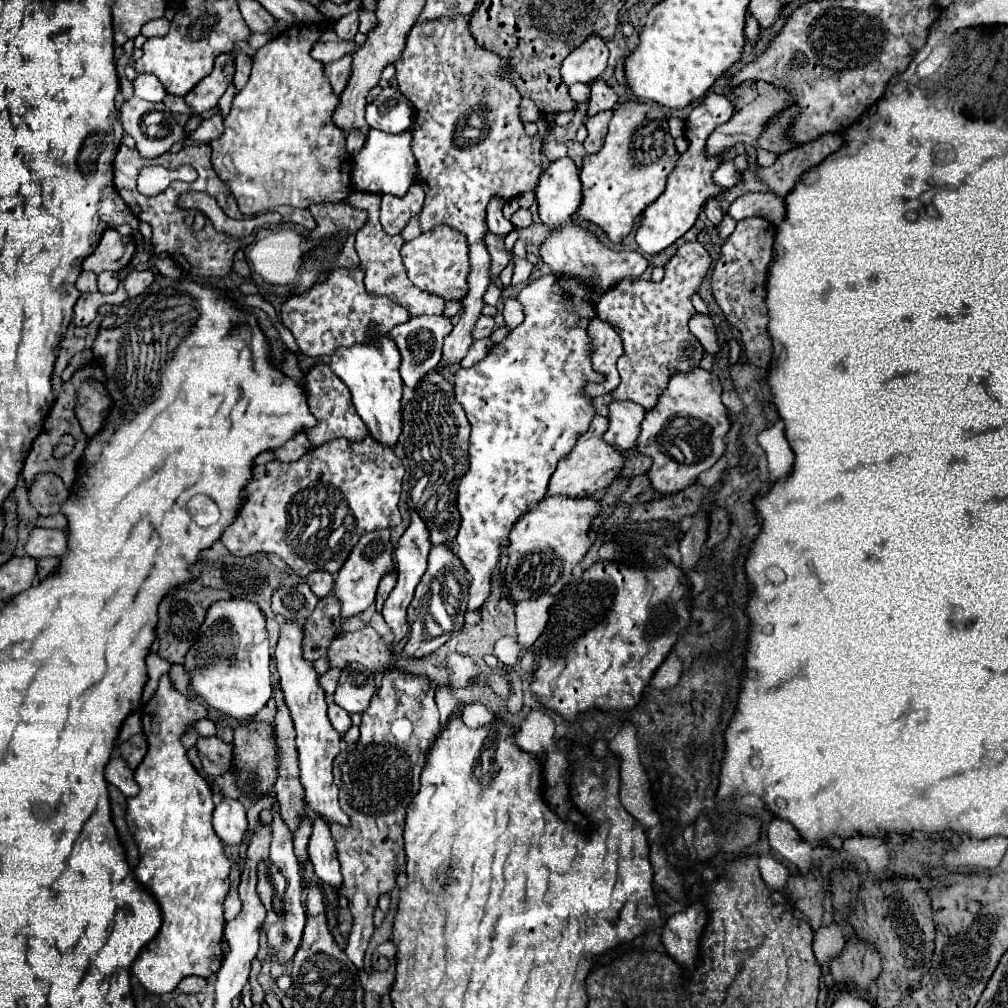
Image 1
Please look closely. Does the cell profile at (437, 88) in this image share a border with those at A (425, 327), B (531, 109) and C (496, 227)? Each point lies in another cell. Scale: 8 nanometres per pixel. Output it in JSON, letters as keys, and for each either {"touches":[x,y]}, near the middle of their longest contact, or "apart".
{"A":{"touches":[443,343]},"B":{"touches":[518,111]},"C":{"touches":[486,211]}}

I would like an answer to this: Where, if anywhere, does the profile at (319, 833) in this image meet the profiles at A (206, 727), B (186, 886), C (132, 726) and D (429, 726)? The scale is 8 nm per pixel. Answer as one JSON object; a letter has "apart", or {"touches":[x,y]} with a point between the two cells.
{"A":"apart","B":"apart","C":"apart","D":{"touches":[337,858]}}

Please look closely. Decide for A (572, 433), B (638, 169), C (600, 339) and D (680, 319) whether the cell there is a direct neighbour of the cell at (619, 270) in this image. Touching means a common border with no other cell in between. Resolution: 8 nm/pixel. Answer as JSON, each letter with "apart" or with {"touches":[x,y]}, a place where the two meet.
{"A":{"touches":[581,281]},"B":{"touches":[580,192]},"C":"apart","D":{"touches":[614,286]}}

